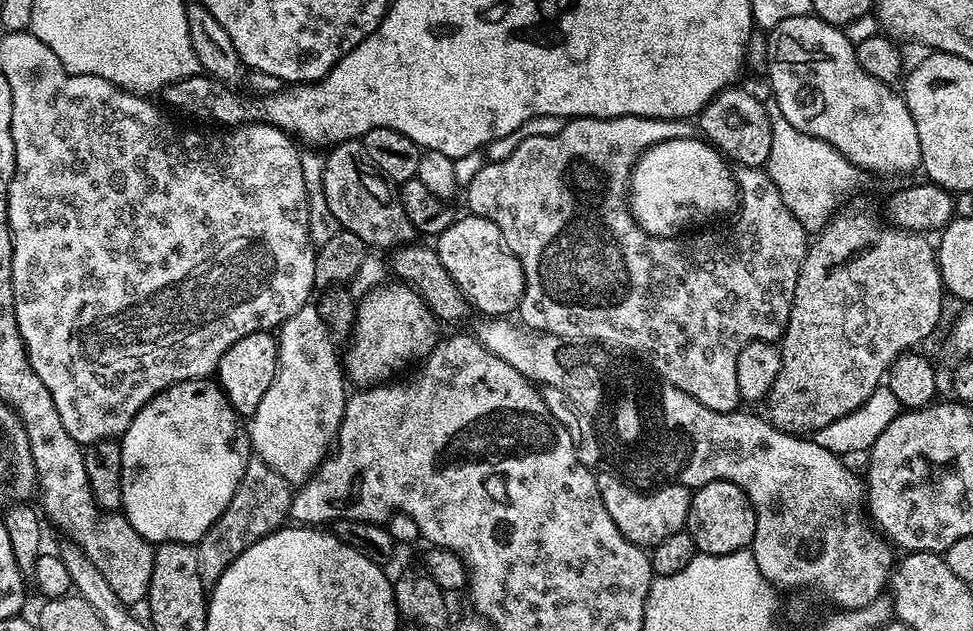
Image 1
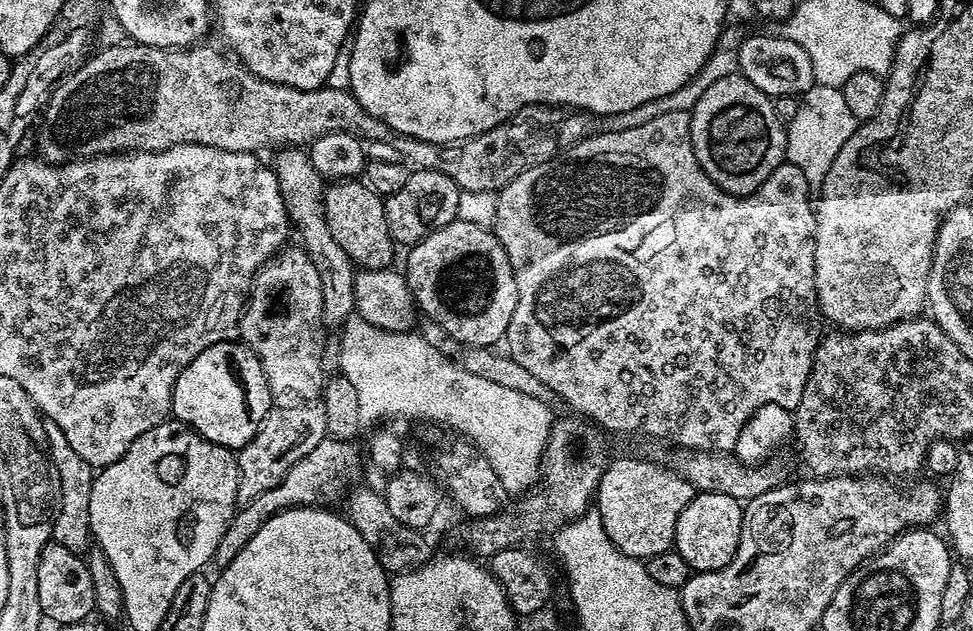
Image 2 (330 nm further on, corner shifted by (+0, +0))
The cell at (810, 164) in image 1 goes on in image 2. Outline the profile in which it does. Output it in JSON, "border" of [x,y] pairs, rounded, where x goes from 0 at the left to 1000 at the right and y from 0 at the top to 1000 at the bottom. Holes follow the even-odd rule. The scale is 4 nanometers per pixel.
{"border":[[[839,132],[830,146],[825,147],[818,184],[808,200],[808,250],[811,258],[824,269],[834,303],[842,303],[854,258],[880,201],[882,192],[871,173],[869,155],[864,141]]]}

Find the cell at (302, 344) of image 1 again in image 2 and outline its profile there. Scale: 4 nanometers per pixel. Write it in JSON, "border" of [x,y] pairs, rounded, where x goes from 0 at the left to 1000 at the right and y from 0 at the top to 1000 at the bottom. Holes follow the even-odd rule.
{"border":[[[308,390],[284,401],[259,442],[259,461],[247,502],[245,532],[267,571],[281,623],[321,637],[333,620],[330,563],[335,537],[331,445]]]}

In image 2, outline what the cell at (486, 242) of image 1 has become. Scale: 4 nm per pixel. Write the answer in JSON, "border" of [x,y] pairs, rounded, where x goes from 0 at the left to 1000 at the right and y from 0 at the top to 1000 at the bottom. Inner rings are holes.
{"border":[[[470,345],[442,371],[433,387],[422,388],[420,399],[423,401],[419,406],[417,429],[419,460],[429,490],[454,517],[458,532],[467,536],[474,548],[503,553],[521,534],[524,504],[528,504],[528,485],[532,479],[532,460],[520,396],[514,388],[509,366]]]}

